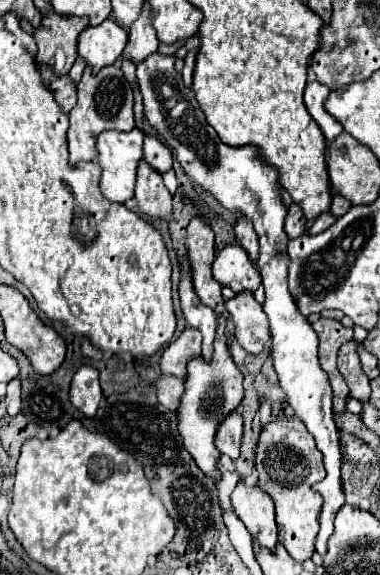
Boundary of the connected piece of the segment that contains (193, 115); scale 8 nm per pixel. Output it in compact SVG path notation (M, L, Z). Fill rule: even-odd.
M159 52L151 54L145 62L137 66L137 78L139 78L143 104L145 104L145 118L157 130L159 138L171 148L173 156L179 160L185 174L193 182L197 182L203 190L207 190L215 200L219 200L223 208L231 212L239 212L241 216L249 218L259 236L261 248L259 248L257 266L265 286L263 310L271 326L273 366L289 406L293 408L295 416L301 418L301 422L307 426L309 434L313 434L317 448L325 456L327 476L321 484L317 484L317 492L323 496L323 508L319 514L321 528L315 540L315 550L319 554L325 554L327 540L333 534L333 518L337 510L345 504L345 496L341 490L341 472L339 472L341 452L339 452L339 440L337 440L337 426L333 422L333 410L331 410L331 384L317 360L317 334L307 322L307 318L297 310L297 304L293 302L293 296L287 290L289 284L285 282L285 274L289 274L289 256L287 256L289 238L283 230L287 208L283 206L283 198L281 198L279 174L273 166L265 162L257 146L237 146L237 148L227 146L219 140L213 128L207 128L205 114L199 108L195 94L183 86L181 74L175 72L175 56L161 56ZM165 86L171 88L171 96L169 92L163 92ZM209 144L215 146L213 164L207 164L205 160L205 150Z

